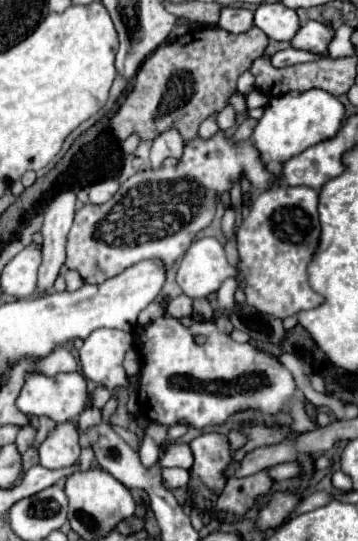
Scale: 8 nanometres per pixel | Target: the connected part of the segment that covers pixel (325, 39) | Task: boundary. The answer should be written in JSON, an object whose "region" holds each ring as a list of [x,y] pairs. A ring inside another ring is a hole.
{"region":[[[311,20],[311,22],[301,26],[301,30],[291,40],[291,44],[295,48],[301,48],[301,50],[325,54],[333,38],[335,38],[335,28],[331,24],[323,24],[323,22]]]}

